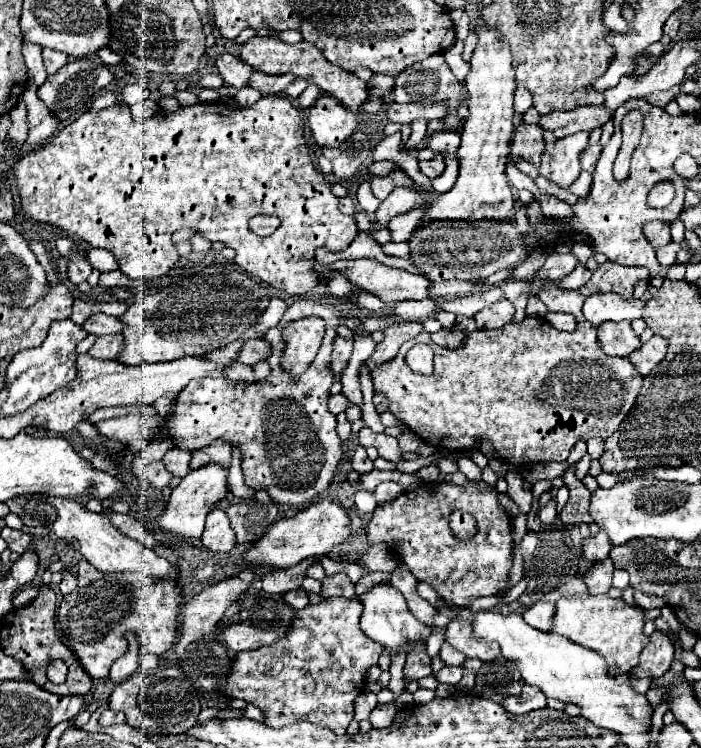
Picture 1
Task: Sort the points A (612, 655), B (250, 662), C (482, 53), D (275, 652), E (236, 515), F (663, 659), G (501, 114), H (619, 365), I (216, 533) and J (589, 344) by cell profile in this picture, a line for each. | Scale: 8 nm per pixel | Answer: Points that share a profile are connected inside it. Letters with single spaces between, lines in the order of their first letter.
A
B D
C G
E
F
H J
I

